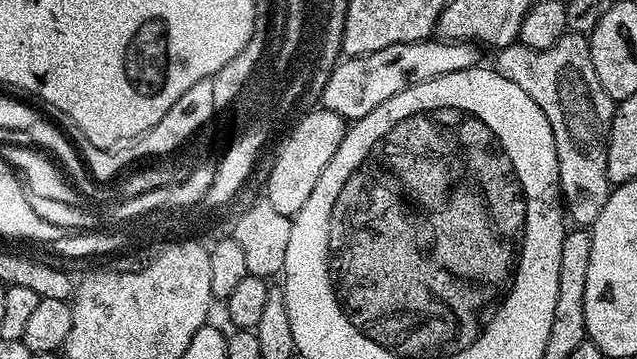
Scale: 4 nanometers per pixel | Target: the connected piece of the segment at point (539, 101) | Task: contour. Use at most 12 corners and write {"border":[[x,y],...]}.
{"border":[[588,35],[500,49],[497,73],[547,114],[568,219],[611,191],[615,101]]}

